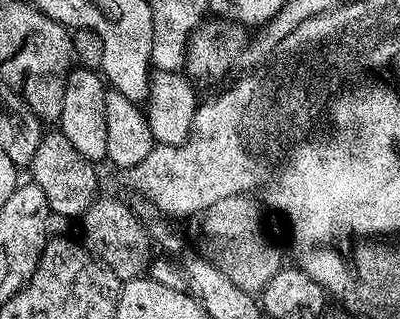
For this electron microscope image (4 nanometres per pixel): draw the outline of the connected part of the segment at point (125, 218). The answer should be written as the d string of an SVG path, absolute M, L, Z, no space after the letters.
M96 198L81 216L83 236L81 242L93 258L98 259L126 281L142 276L148 270L153 258L153 247L144 223L130 206L126 207L119 199Z

